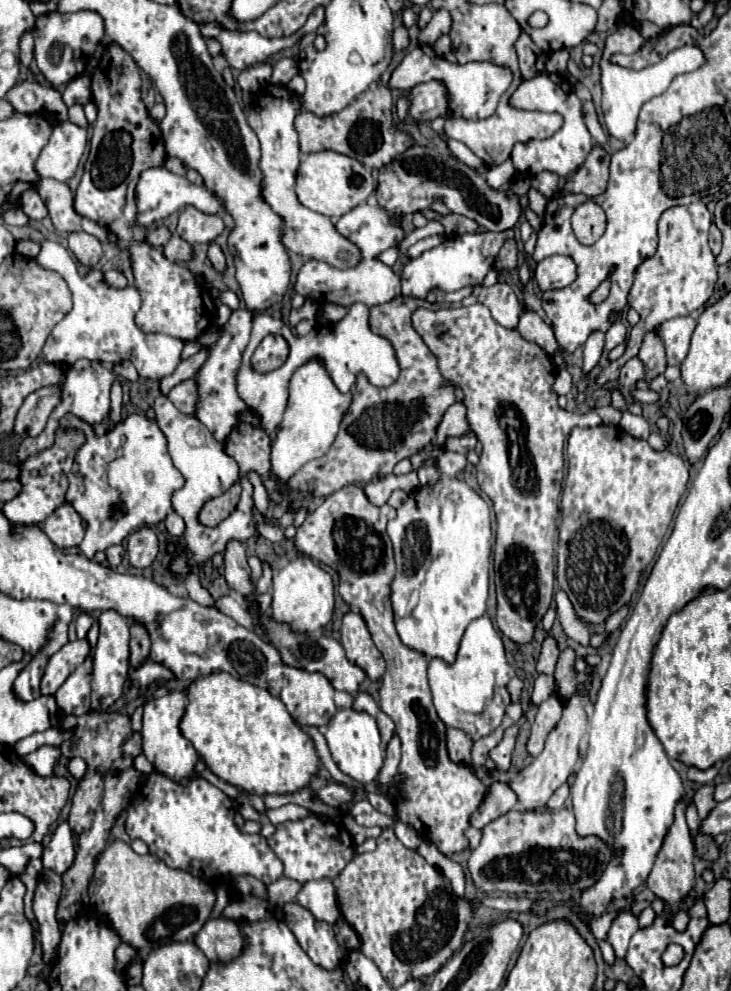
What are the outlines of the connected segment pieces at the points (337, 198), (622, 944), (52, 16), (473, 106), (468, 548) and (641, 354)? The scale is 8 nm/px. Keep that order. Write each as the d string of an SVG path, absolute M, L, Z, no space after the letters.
M336 151L308 153L308 157L298 167L296 195L300 203L326 217L342 217L344 213L352 211L356 205L366 203L372 191L374 191L372 171L364 167L358 159Z
M628 905L626 911L616 917L616 921L612 923L612 927L610 927L610 931L608 931L608 943L614 947L614 953L616 953L618 959L624 959L624 957L626 957L630 937L632 937L638 929L640 929L640 927L638 927L638 919L630 913L630 905Z
M76 11L76 13L44 13L36 17L32 29L34 37L34 59L42 75L54 85L66 85L86 67L86 61L94 55L98 43L104 37L104 19L96 11Z
M418 45L392 71L388 85L391 88L408 91L418 83L426 83L432 79L444 83L444 87L446 87L448 111L444 113L444 117L486 119L496 111L498 99L502 97L502 93L508 89L508 85L512 81L512 73L508 73L508 69L500 69L498 65L488 65L488 61L486 63L468 63L468 65L450 63L450 61L438 57L430 45Z
M460 479L424 485L406 497L398 517L388 523L388 535L398 567L392 583L398 635L404 645L452 663L464 629L486 611L492 551L488 503Z
M656 329L644 337L644 343L638 351L638 359L642 361L646 375L644 381L652 381L654 377L662 375L666 369L666 355L664 355L664 343L660 341Z

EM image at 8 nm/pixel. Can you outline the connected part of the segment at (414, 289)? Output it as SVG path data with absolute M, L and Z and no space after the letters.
M512 229L502 231L502 233L492 233L492 231L476 231L476 233L464 233L456 237L446 237L438 247L424 251L418 259L412 259L406 263L402 271L402 295L406 297L416 297L416 299L426 299L426 295L432 289L442 289L442 291L456 291L462 287L476 287L482 283L490 267L494 265L494 259L504 245L504 241L514 235Z

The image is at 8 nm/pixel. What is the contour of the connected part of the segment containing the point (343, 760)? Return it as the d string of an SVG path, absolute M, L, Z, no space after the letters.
M340 709L328 723L326 741L330 747L332 759L342 773L356 779L362 785L368 785L378 777L384 763L384 751L380 747L380 733L378 733L376 721L368 713L360 713L354 709Z

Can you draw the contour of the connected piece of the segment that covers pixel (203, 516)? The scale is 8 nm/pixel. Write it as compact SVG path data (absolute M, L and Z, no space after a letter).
M234 485L232 489L228 489L228 493L216 499L210 499L200 511L200 523L208 527L216 527L220 521L224 521L234 511L234 499L238 499L238 495L240 495L240 487Z

